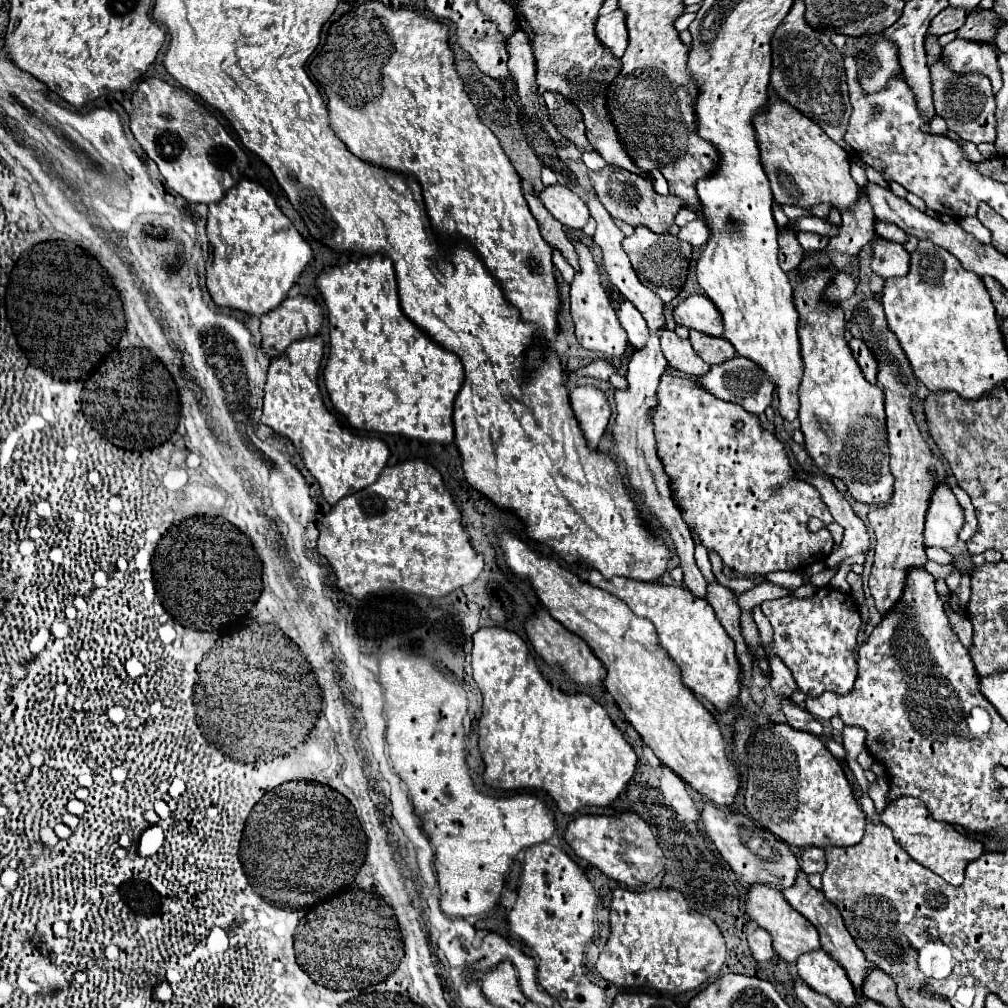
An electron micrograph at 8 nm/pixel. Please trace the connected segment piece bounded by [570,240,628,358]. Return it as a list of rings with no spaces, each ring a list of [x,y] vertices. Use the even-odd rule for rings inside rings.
[[[574,240],[572,244],[576,248],[580,262],[580,270],[576,272],[570,290],[570,310],[572,310],[572,320],[576,324],[576,338],[588,350],[602,352],[608,358],[620,358],[624,354],[628,338],[624,334],[624,328],[620,326],[620,320],[612,307],[608,293],[600,284],[600,270],[586,244],[582,244],[580,240]]]

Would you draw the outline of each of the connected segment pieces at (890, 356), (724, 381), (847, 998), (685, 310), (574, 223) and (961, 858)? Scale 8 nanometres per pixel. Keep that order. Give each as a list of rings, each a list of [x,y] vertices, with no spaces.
[[[872,296],[864,298],[856,308],[848,322],[848,330],[854,338],[864,340],[864,344],[872,350],[876,362],[878,362],[878,386],[884,390],[886,398],[886,426],[888,426],[888,442],[890,442],[890,470],[896,478],[894,484],[894,496],[890,498],[888,506],[876,508],[868,514],[870,526],[876,534],[876,548],[874,548],[874,566],[870,574],[870,592],[876,600],[876,608],[880,612],[892,610],[892,606],[898,602],[902,588],[904,588],[904,576],[906,570],[912,566],[924,566],[926,564],[926,544],[924,544],[924,518],[930,506],[932,492],[936,486],[944,484],[948,480],[946,466],[940,456],[934,456],[928,442],[922,438],[916,418],[912,414],[912,400],[918,390],[918,378],[914,376],[914,370],[900,348],[900,342],[896,334],[888,328],[886,314],[882,302]]]
[[[742,356],[712,366],[712,370],[700,378],[700,386],[704,386],[704,390],[722,400],[744,406],[752,414],[762,414],[772,404],[774,398],[774,382],[770,380],[770,376],[760,366],[756,366],[756,362]]]
[[[822,948],[812,950],[802,954],[796,960],[798,976],[816,992],[826,994],[834,1000],[834,1004],[844,1004],[844,1006],[854,1006],[858,1000],[856,988],[852,986],[846,970],[836,964],[834,958]]]
[[[692,294],[692,296],[684,298],[674,308],[674,320],[676,320],[676,324],[694,328],[708,336],[724,334],[724,324],[722,324],[720,312],[716,310],[714,302],[710,302],[710,298],[706,294]]]
[[[562,184],[546,186],[538,196],[540,196],[542,204],[546,206],[546,210],[558,222],[562,222],[568,228],[580,230],[590,218],[586,202],[578,194],[574,194],[570,188],[562,186]]]
[[[902,796],[902,798],[896,798],[896,800],[888,802],[884,812],[880,814],[880,822],[892,828],[894,838],[900,842],[900,846],[918,864],[930,868],[934,874],[938,874],[940,878],[944,878],[952,886],[960,886],[962,884],[966,864],[976,860],[984,852],[984,846],[982,846],[980,840],[976,840],[970,834],[958,832],[952,824],[934,820],[930,816],[930,812],[926,810],[926,806],[920,800],[916,800],[916,798]]]

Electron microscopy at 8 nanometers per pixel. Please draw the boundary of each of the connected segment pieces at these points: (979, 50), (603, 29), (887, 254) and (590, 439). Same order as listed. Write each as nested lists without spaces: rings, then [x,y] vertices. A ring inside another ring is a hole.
[[[952,40],[948,46],[942,48],[942,62],[958,72],[958,74],[970,74],[970,72],[980,72],[984,76],[990,78],[994,94],[1000,90],[1002,86],[1002,76],[1000,76],[1000,68],[996,62],[998,54],[994,46],[980,46],[976,42],[968,42],[968,40]]]
[[[614,10],[606,16],[598,18],[596,32],[602,42],[612,50],[616,58],[622,58],[628,46],[628,30],[626,30],[626,14],[622,10]]]
[[[878,238],[872,246],[872,270],[874,274],[882,278],[894,278],[894,276],[906,276],[910,270],[910,254],[904,250],[902,244],[888,242]]]
[[[576,386],[570,390],[570,406],[588,446],[596,448],[612,414],[606,396],[594,386]]]

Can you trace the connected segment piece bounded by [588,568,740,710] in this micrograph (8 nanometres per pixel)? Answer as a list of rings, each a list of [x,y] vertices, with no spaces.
[[[590,570],[588,584],[616,594],[624,600],[632,612],[640,618],[646,618],[654,624],[660,646],[668,652],[668,656],[678,664],[682,682],[696,692],[698,696],[706,698],[718,710],[726,710],[730,704],[736,702],[740,684],[740,668],[734,654],[734,642],[720,626],[712,606],[702,598],[696,598],[690,590],[680,586],[668,586],[662,582],[640,582],[630,578],[612,578],[606,580],[598,570]]]

